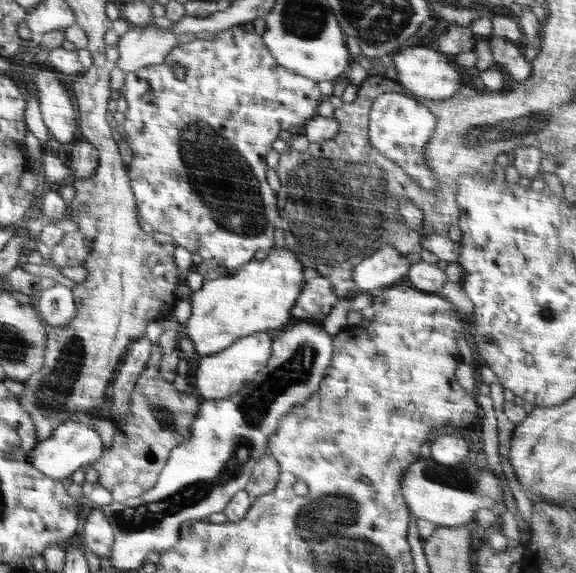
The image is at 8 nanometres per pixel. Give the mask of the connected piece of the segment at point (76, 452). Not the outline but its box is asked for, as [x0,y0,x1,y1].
[30,420,104,482]

